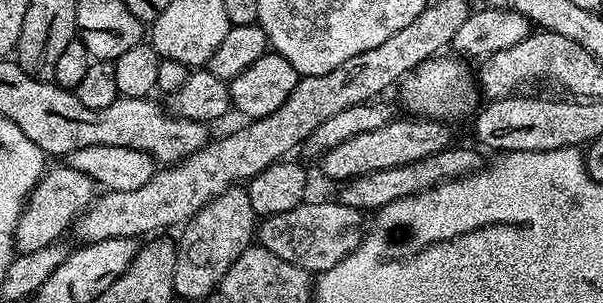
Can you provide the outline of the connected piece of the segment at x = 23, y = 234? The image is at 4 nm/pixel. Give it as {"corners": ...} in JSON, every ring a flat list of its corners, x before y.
{"corners":[[67,166,61,168,49,167,36,183,36,188,20,216,16,227,17,253,29,252,30,250,42,250,42,246,50,246,61,239,64,231,75,225,76,219,90,207,97,195,97,185,84,173,79,173]]}

